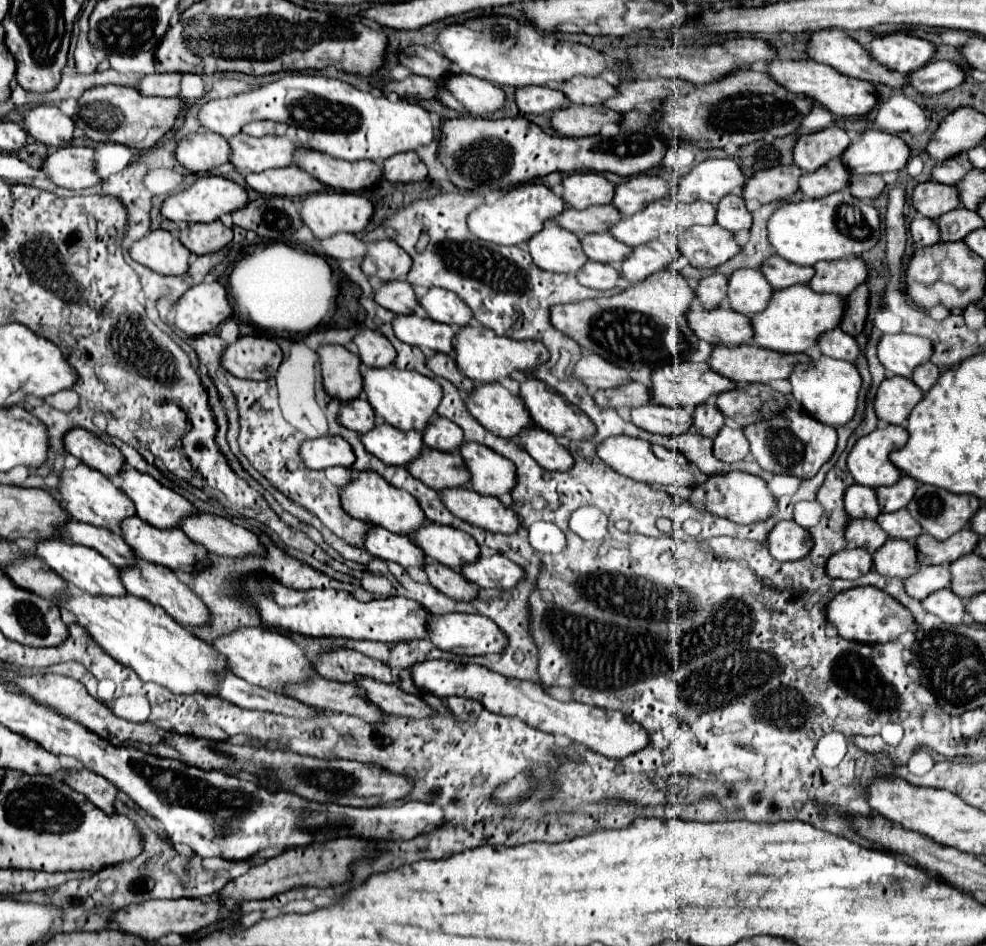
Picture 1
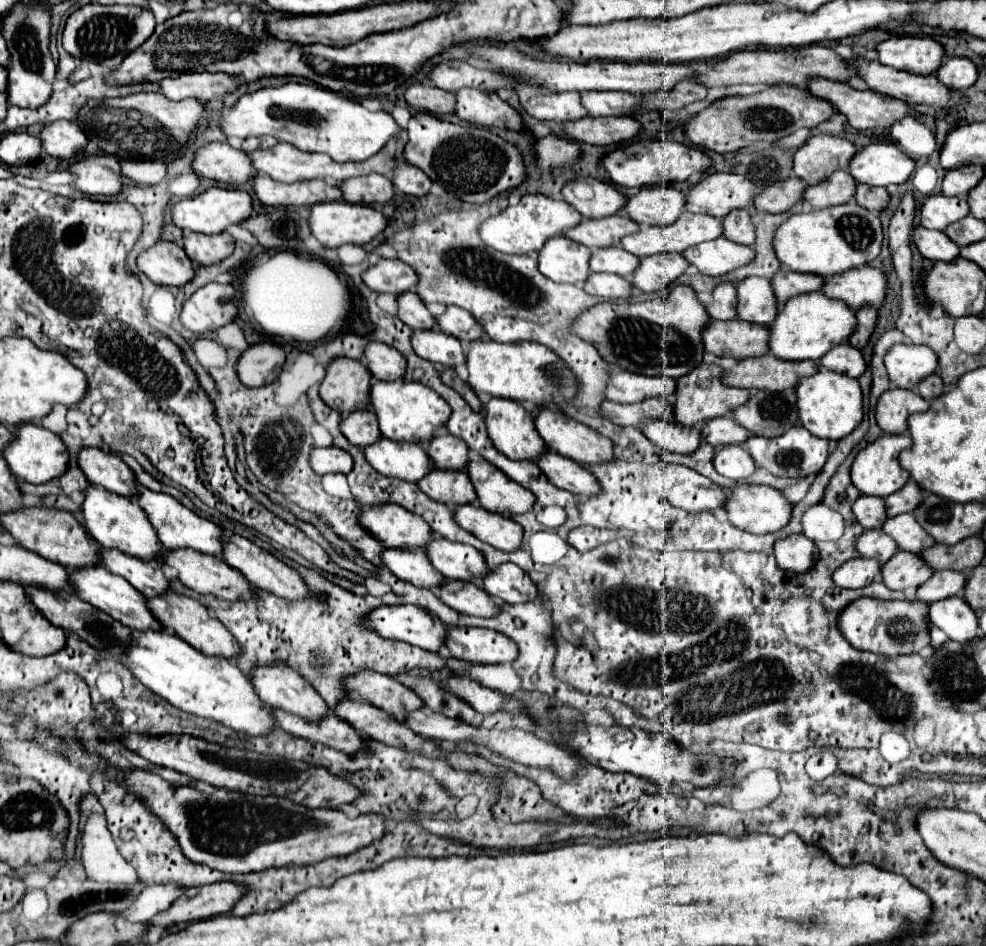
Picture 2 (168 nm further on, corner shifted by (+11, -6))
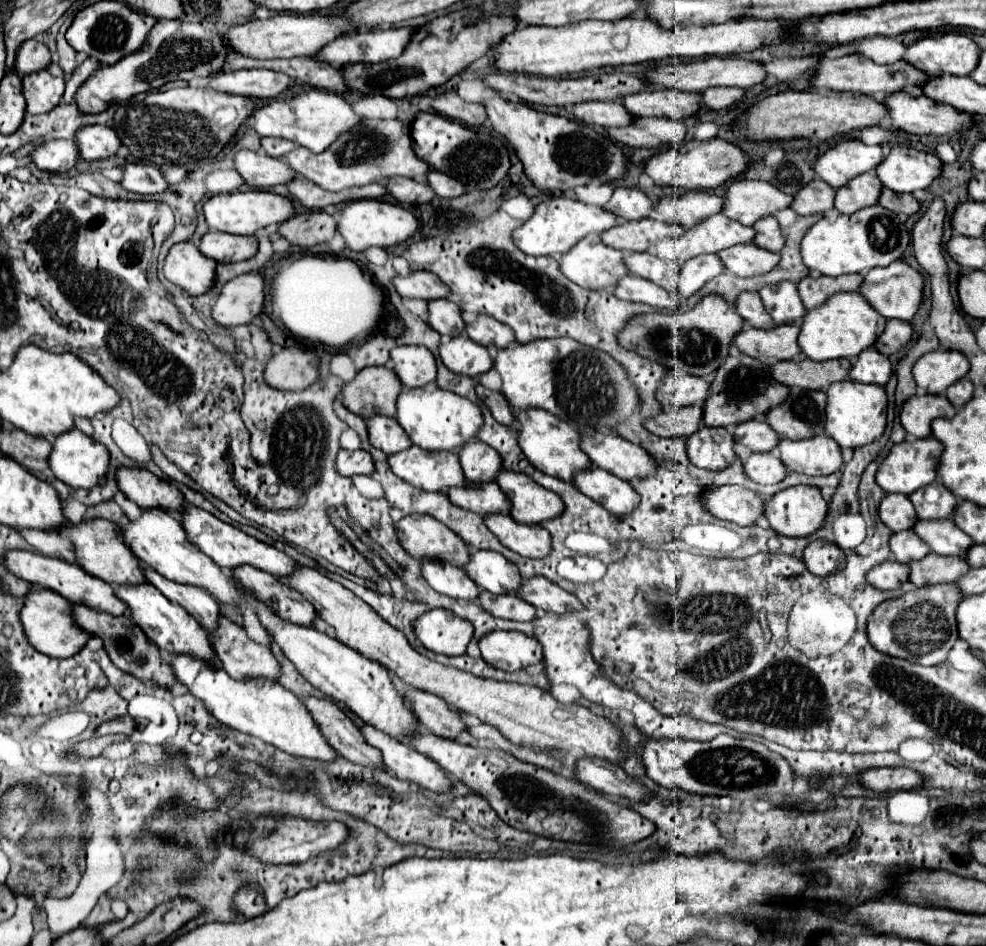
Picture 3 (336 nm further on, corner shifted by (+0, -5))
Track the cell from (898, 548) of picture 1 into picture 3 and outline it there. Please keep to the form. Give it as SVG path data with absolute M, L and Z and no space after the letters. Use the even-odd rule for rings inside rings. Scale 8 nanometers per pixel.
M929 554L923 560L911 562L911 580L909 582L913 586L957 582L961 576L965 576L967 570L969 570L969 564L965 558Z

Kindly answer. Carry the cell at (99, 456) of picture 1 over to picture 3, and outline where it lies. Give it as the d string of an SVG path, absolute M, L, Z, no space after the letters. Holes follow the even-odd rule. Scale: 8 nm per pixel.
M139 468L121 470L117 472L117 482L119 490L129 500L139 504L139 508L143 510L161 508L167 512L169 510L181 512L181 508L185 508L185 498L181 490L175 484L153 476L149 470L139 470Z

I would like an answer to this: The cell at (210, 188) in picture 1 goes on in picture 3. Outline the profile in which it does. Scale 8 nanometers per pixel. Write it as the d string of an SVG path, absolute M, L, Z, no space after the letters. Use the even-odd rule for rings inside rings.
M241 190L233 194L219 194L205 202L203 206L209 230L229 232L229 234L245 234L253 236L257 230L267 228L271 224L281 224L297 214L295 204L287 196L279 196L269 190Z

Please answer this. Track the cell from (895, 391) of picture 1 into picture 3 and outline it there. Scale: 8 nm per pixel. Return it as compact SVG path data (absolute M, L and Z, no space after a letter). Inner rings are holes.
M923 394L923 396L913 396L903 404L901 424L911 436L927 438L927 436L931 436L931 422L935 418L953 418L953 414L955 414L955 408L943 394Z

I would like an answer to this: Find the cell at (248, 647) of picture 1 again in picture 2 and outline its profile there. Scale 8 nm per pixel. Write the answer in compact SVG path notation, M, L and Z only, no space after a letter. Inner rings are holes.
M264 665L264 667L256 667L250 673L252 679L252 687L256 691L256 695L270 707L274 709L284 709L290 713L296 713L308 721L318 721L326 711L328 705L324 703L324 699L316 693L316 689L298 673L294 671L290 665Z

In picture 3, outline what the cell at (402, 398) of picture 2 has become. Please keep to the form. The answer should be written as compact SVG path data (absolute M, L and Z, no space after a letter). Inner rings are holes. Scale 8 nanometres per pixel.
M427 386L415 390L403 388L397 400L397 422L409 434L413 444L419 448L435 450L435 452L441 450L459 452L461 446L465 446L481 430L483 414L479 406L473 404L469 398L441 390L439 386Z

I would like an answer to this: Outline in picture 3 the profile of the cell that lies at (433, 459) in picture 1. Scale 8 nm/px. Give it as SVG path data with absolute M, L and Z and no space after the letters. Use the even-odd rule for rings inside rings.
M495 482L479 486L469 484L469 488L453 488L453 492L449 492L447 496L459 508L477 512L481 516L501 514L511 510L511 500L501 492L501 488Z

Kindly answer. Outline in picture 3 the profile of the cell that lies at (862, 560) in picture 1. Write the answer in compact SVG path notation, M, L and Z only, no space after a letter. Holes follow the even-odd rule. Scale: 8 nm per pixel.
M897 560L879 564L869 572L869 584L881 590L899 590L905 582L909 582L909 564L901 564Z

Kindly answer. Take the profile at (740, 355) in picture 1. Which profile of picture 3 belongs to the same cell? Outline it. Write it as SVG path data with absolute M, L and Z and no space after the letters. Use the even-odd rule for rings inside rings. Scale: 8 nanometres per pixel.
M809 358L803 360L785 360L771 366L775 380L787 386L799 386L809 390L827 390L829 384L845 380L849 376L851 362L841 360L827 360L815 362Z

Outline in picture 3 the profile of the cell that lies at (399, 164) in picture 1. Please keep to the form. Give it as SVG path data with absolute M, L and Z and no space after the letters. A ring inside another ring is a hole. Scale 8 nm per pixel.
M437 170L429 172L427 182L439 198L457 198L465 192L465 186L459 180L453 180L451 176L447 176L443 172L437 172Z

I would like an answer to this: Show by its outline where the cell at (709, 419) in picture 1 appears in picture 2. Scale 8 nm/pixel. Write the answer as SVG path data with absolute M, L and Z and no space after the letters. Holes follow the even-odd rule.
M714 417L710 421L704 421L700 425L700 433L712 447L720 447L728 443L744 443L746 437L750 435L730 417Z

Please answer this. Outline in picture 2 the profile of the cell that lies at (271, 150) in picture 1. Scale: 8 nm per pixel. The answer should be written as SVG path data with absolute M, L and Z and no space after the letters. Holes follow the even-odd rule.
M278 143L272 149L258 149L248 153L254 169L258 175L268 175L274 181L282 181L282 183L294 183L294 181L302 181L302 179L328 179L334 177L334 181L344 181L356 175L366 175L366 173L382 173L386 177L392 177L392 169L394 169L394 159L388 159L386 153L382 151L378 157L370 157L370 161L364 163L336 163L330 157L326 157L324 153L306 153L296 149L290 143Z

